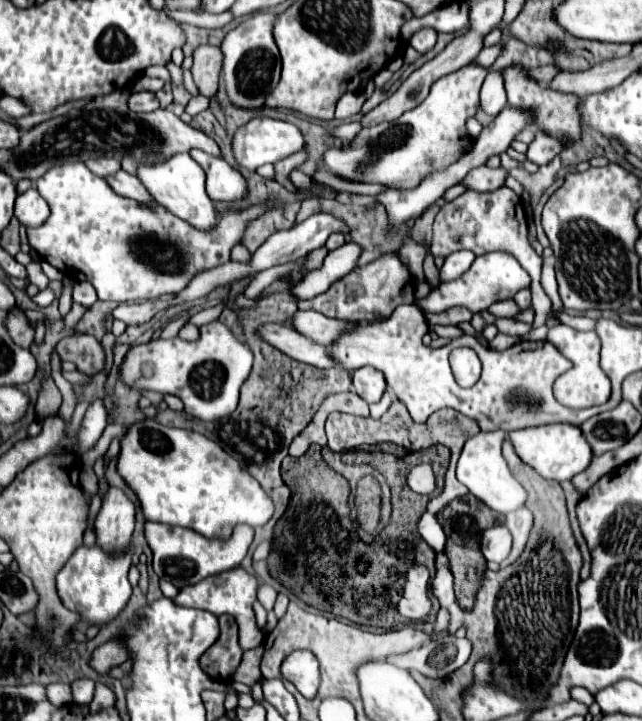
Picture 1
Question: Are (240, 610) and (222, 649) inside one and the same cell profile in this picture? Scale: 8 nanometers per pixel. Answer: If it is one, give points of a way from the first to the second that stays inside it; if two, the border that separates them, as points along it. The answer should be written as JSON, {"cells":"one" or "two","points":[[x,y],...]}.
{"cells":"two","points":[[217,616],[228,614],[234,617],[236,623],[238,624],[239,644],[240,647],[243,649],[243,652]]}

